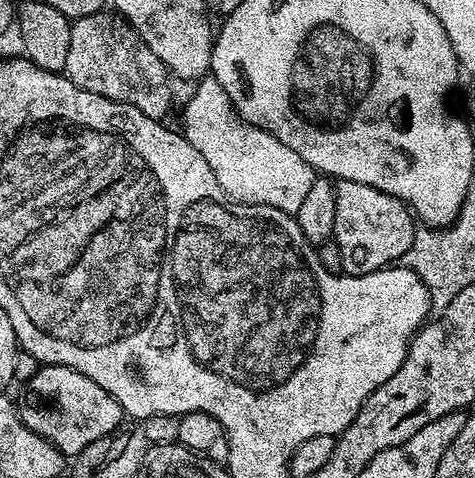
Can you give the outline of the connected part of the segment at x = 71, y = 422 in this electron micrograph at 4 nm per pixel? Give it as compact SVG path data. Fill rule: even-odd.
M40 366L27 383L22 384L23 396L17 399L21 421L33 433L49 441L65 457L74 457L84 451L93 441L101 441L113 429L124 422L121 405L97 381L89 381L85 373L68 367Z

